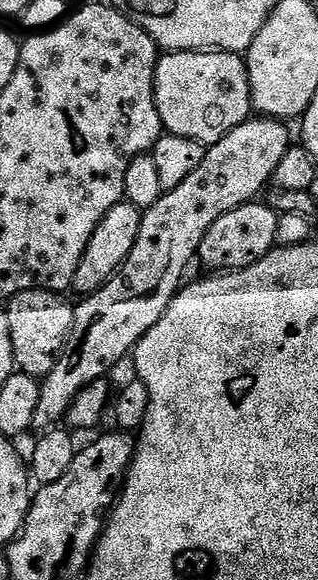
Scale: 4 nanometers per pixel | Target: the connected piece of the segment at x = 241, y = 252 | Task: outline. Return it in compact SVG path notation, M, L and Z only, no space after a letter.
M251 202L236 210L228 210L204 234L204 242L200 242L197 259L202 260L206 270L217 270L219 273L232 272L239 268L247 268L260 258L264 258L278 244L276 230L278 229L279 214L269 207L266 202Z

